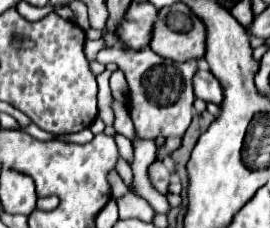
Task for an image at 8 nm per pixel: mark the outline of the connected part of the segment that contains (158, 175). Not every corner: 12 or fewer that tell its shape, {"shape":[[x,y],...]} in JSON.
{"shape":[[154,161],[148,179],[162,195],[168,193],[172,161]]}

